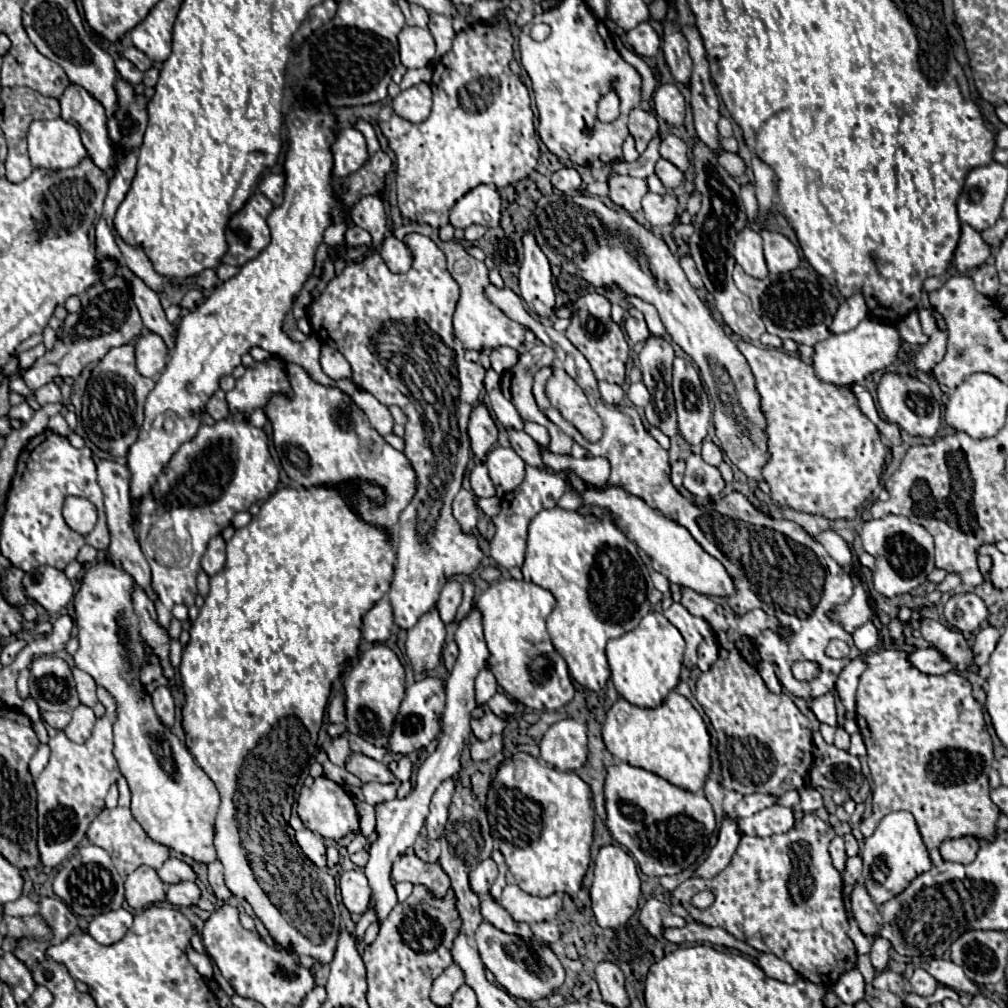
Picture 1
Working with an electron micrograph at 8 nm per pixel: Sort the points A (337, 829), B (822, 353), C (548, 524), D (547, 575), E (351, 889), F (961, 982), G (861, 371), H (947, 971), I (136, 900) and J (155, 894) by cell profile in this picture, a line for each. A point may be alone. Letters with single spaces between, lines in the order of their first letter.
A
B G
C D
E
F H
I J

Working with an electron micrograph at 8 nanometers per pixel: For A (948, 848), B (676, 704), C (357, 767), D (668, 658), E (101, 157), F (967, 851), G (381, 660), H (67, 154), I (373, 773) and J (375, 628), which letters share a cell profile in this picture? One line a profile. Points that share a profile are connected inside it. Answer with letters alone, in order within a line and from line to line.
A F
B
C I
D
E
G
H
J

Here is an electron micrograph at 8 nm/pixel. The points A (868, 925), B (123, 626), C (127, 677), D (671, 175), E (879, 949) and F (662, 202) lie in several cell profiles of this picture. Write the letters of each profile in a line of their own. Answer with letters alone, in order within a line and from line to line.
A
B C
D
E
F

